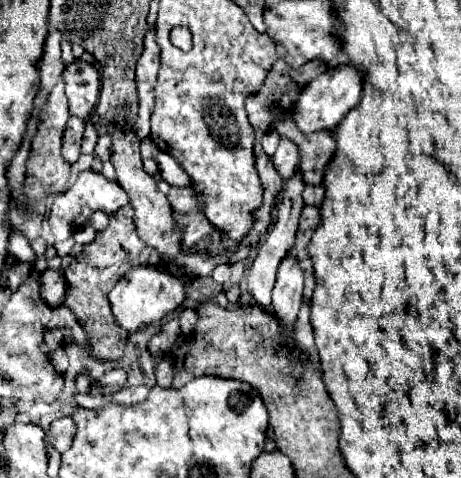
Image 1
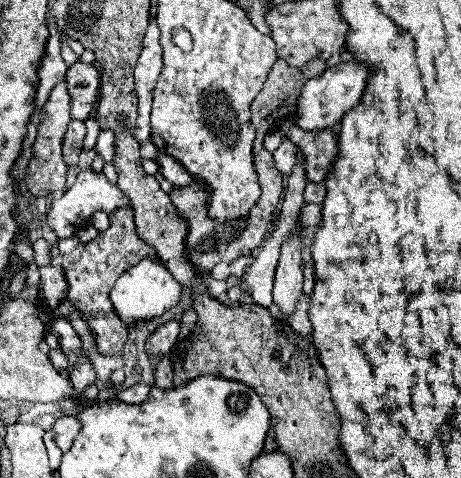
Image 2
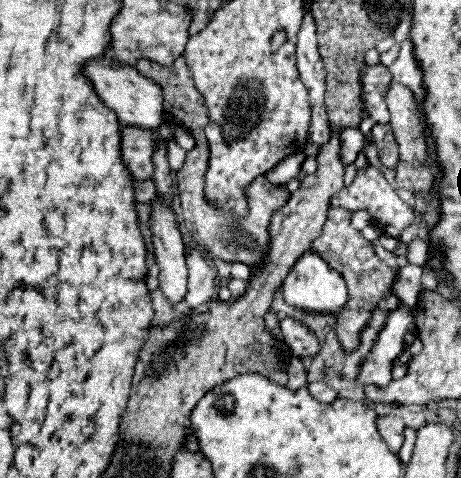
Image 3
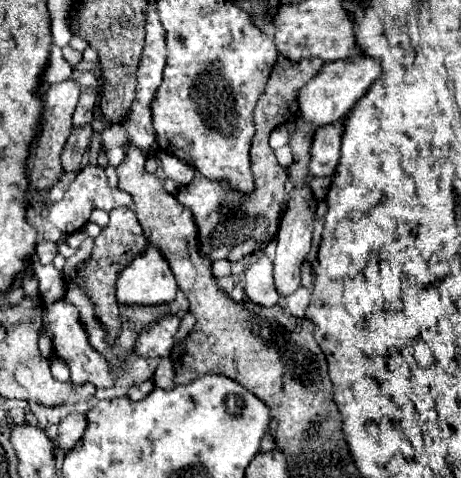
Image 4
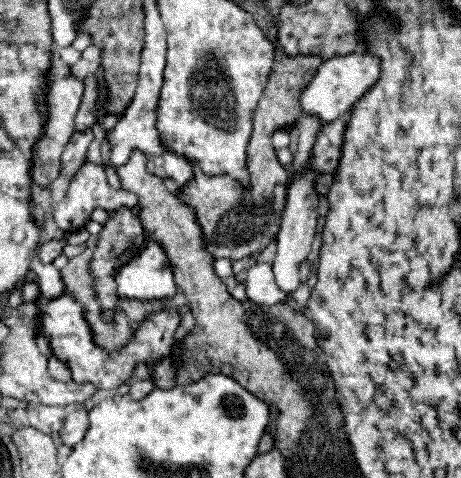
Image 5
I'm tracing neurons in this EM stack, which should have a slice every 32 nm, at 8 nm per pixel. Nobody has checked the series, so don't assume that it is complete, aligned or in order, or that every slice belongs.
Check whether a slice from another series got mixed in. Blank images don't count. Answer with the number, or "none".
none

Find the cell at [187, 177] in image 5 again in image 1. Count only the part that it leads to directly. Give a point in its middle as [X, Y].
[172, 174]

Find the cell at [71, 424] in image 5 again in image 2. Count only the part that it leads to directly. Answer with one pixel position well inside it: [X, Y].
[64, 430]

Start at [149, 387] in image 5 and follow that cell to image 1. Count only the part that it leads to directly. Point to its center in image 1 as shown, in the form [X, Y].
[128, 396]

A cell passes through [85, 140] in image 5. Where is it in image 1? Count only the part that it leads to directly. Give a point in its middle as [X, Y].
[73, 135]

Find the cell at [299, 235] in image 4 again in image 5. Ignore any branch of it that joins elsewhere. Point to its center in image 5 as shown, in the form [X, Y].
[298, 229]

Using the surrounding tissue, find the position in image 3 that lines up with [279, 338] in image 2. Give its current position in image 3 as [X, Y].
[181, 338]

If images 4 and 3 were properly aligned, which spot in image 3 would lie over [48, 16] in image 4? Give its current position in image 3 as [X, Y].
[412, 16]

